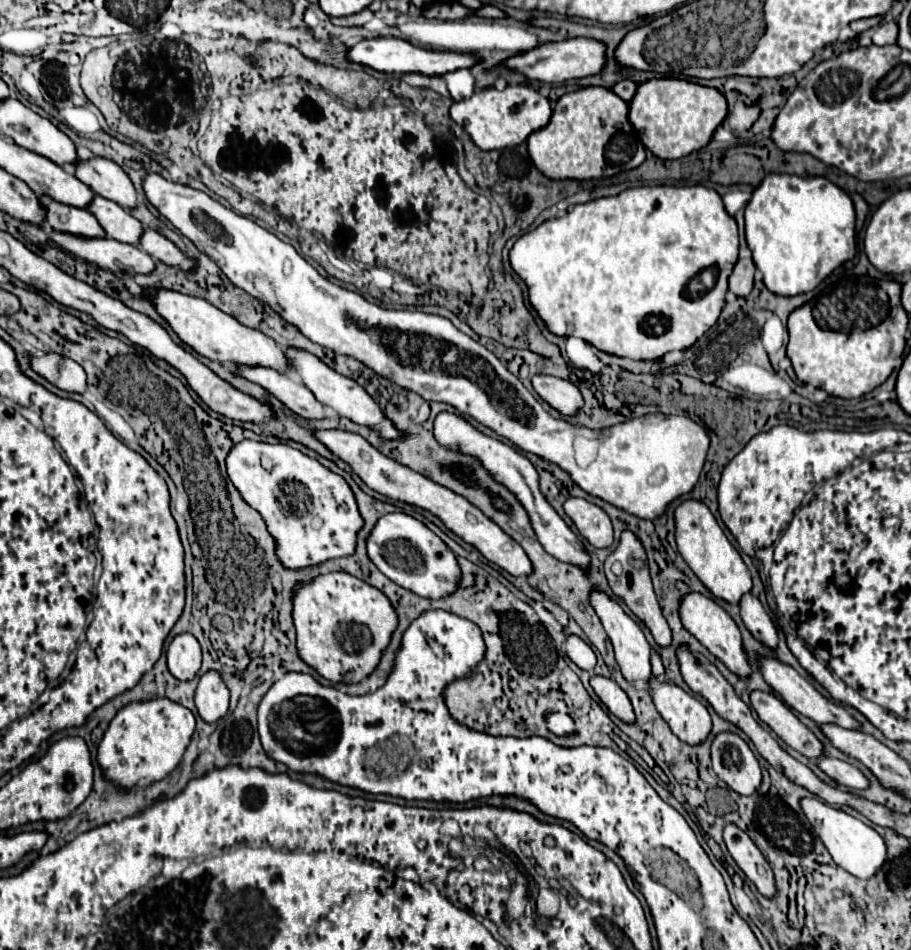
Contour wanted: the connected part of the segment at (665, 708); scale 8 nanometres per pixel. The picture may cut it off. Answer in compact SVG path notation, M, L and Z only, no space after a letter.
M653 654L651 658L651 666L653 666L653 680L651 680L651 696L653 696L653 702L655 702L655 708L657 712L663 716L663 720L669 724L671 732L685 744L689 746L695 746L695 744L701 744L707 740L709 732L711 732L711 716L707 712L707 708L697 700L693 698L691 694L687 694L685 690L681 690L679 686L673 686L673 684L667 684L667 682L657 682L655 678L659 674L663 674L663 664L661 664L661 658L657 654Z

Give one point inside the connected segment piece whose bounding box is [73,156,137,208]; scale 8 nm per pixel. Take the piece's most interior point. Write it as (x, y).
(104, 177)

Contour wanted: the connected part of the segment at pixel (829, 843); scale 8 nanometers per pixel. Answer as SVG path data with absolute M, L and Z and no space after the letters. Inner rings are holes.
M803 798L801 808L837 866L841 866L849 874L863 878L863 880L869 880L871 876L879 874L879 868L883 868L885 858L887 858L887 844L871 826L867 826L865 822L857 820L851 814L845 814L843 810L831 808L829 804L817 798Z

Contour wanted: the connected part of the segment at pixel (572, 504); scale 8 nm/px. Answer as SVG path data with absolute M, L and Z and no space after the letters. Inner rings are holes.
M569 498L565 504L565 514L573 520L579 534L595 548L607 548L613 542L613 526L609 516L595 504L583 498Z

